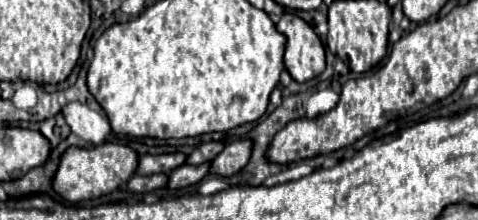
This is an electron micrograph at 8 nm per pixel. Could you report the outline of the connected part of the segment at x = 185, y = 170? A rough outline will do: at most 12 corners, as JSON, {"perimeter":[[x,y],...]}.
{"perimeter":[[209,163],[181,165],[169,173],[167,187],[195,185],[209,173]]}

